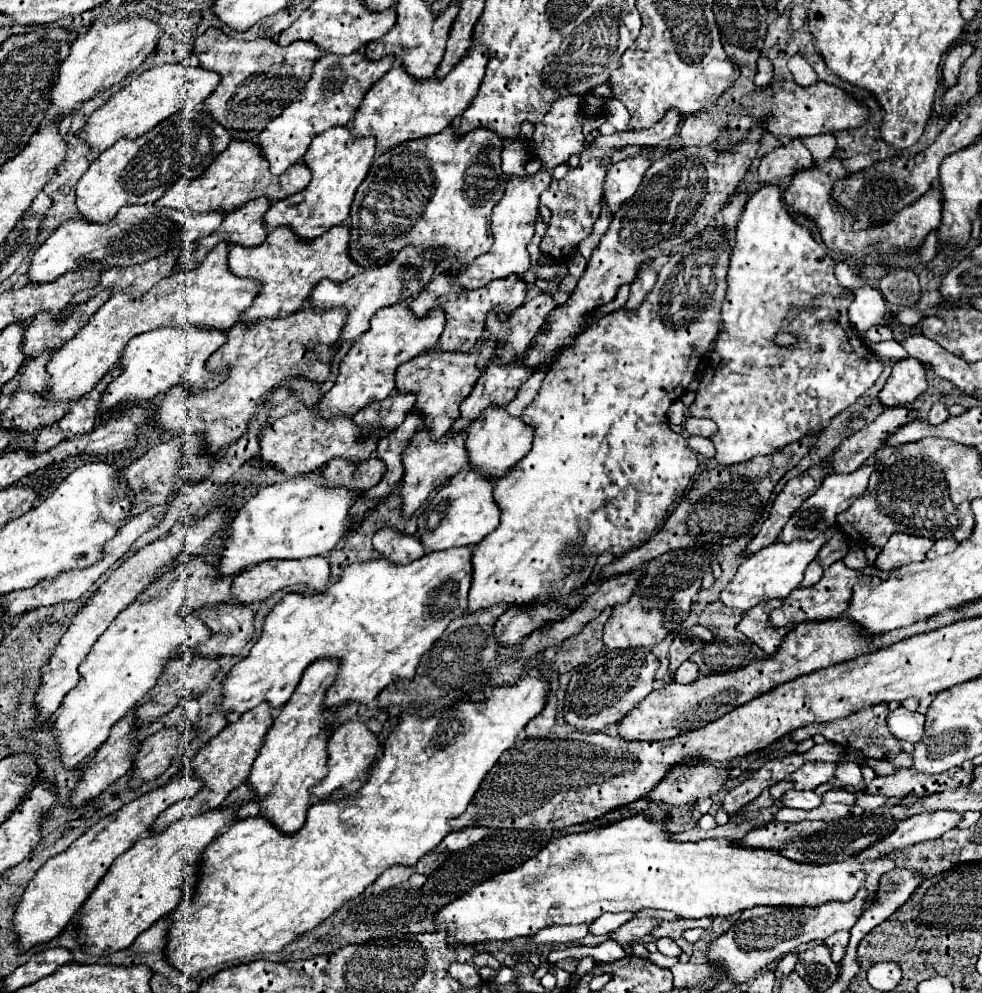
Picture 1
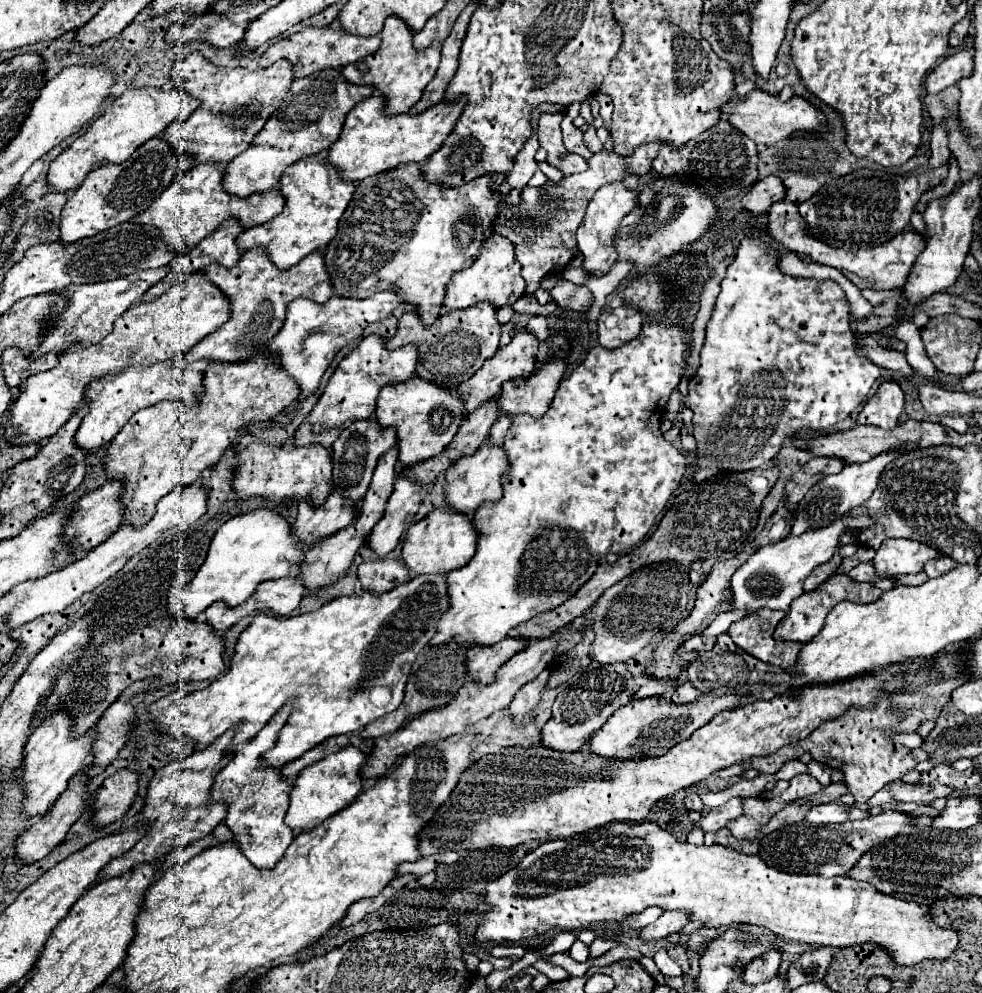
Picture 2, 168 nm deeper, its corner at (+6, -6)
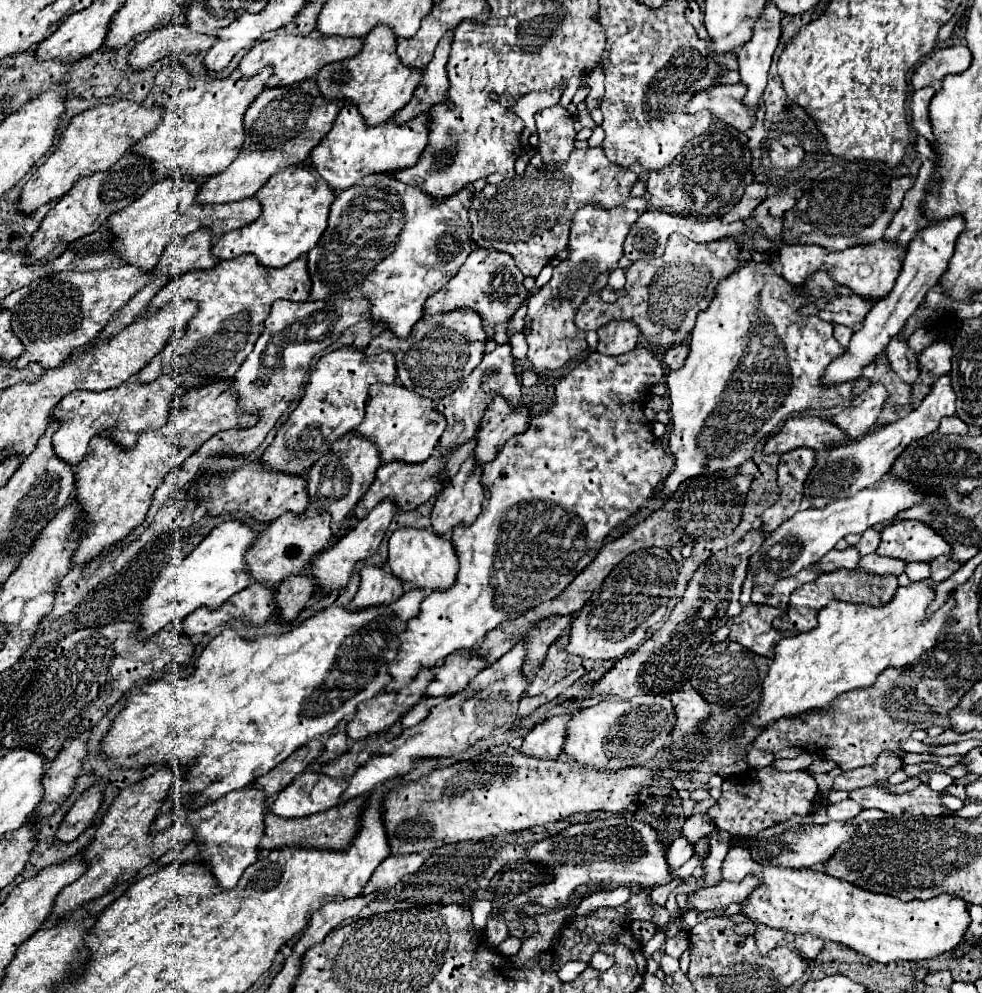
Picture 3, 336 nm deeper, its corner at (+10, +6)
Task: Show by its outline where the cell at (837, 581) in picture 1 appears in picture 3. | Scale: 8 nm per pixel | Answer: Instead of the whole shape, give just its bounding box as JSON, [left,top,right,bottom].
[773,568,897,632]

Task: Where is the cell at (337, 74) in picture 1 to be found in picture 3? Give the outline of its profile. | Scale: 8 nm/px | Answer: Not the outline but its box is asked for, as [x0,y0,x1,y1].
[197,76,345,204]

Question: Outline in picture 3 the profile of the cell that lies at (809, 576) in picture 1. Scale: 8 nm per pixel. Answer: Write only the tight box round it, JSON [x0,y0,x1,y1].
[815,546,859,572]

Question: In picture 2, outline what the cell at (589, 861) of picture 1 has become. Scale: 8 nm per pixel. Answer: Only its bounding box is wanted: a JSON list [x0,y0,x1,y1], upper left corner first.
[475,822,959,966]

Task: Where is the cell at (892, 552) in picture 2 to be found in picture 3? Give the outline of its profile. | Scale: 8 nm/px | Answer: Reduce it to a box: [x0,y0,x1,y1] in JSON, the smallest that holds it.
[877,520,951,562]

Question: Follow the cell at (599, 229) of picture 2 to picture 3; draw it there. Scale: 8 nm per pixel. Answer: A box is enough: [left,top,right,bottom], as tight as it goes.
[525,196,647,372]

